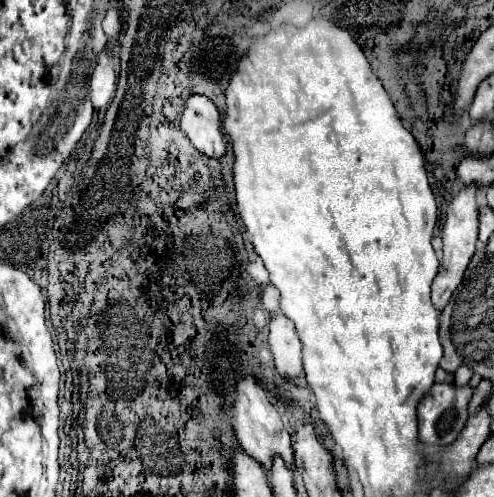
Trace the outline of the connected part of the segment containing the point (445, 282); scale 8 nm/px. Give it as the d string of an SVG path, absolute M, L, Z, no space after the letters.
M470 184L470 186L462 186L456 196L452 198L452 202L448 204L448 210L446 210L446 222L444 222L444 228L442 228L442 240L444 240L444 260L440 264L440 272L436 274L434 278L434 284L432 284L432 302L438 310L442 310L452 292L456 290L456 286L460 284L462 276L464 276L464 270L470 262L470 256L474 254L474 246L476 246L476 240L478 240L478 202L476 202L476 192L478 192L478 186L476 184Z

